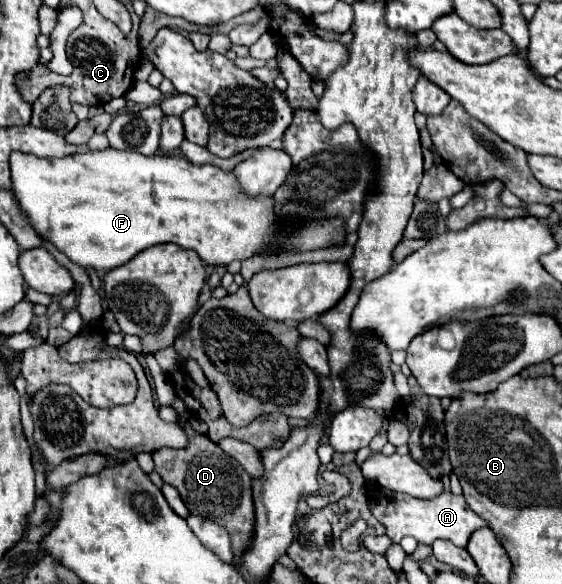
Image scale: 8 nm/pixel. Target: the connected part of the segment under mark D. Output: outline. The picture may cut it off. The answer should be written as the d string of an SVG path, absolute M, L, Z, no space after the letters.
M189 424L185 426L189 436L189 446L183 450L163 448L153 452L155 472L163 478L163 482L175 486L189 508L191 514L203 516L227 528L235 554L243 554L249 548L255 530L255 506L251 496L251 476L239 466L239 462L227 456L215 442L211 442L205 434L195 432Z

